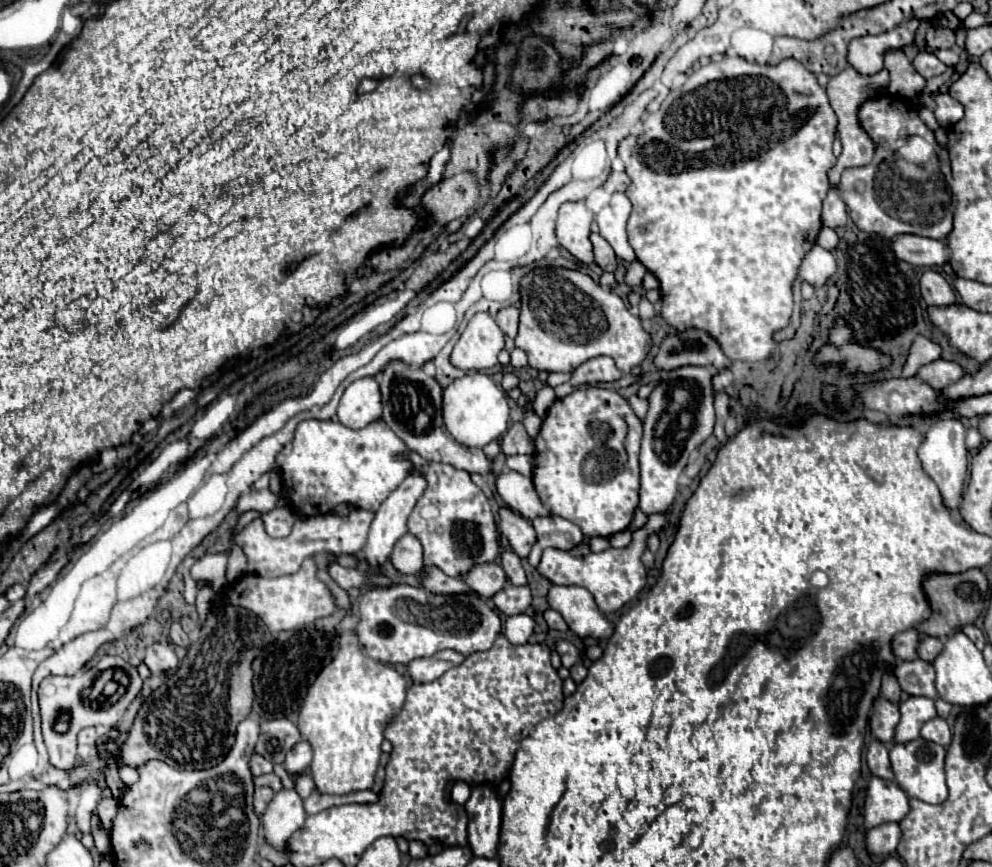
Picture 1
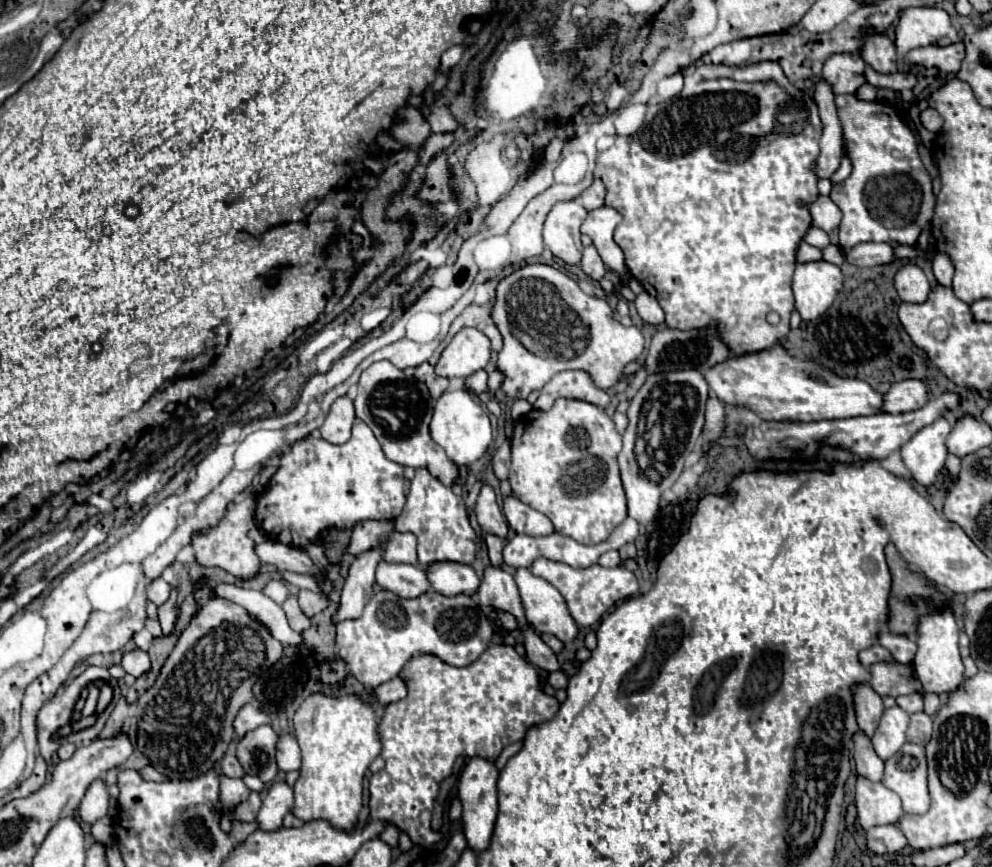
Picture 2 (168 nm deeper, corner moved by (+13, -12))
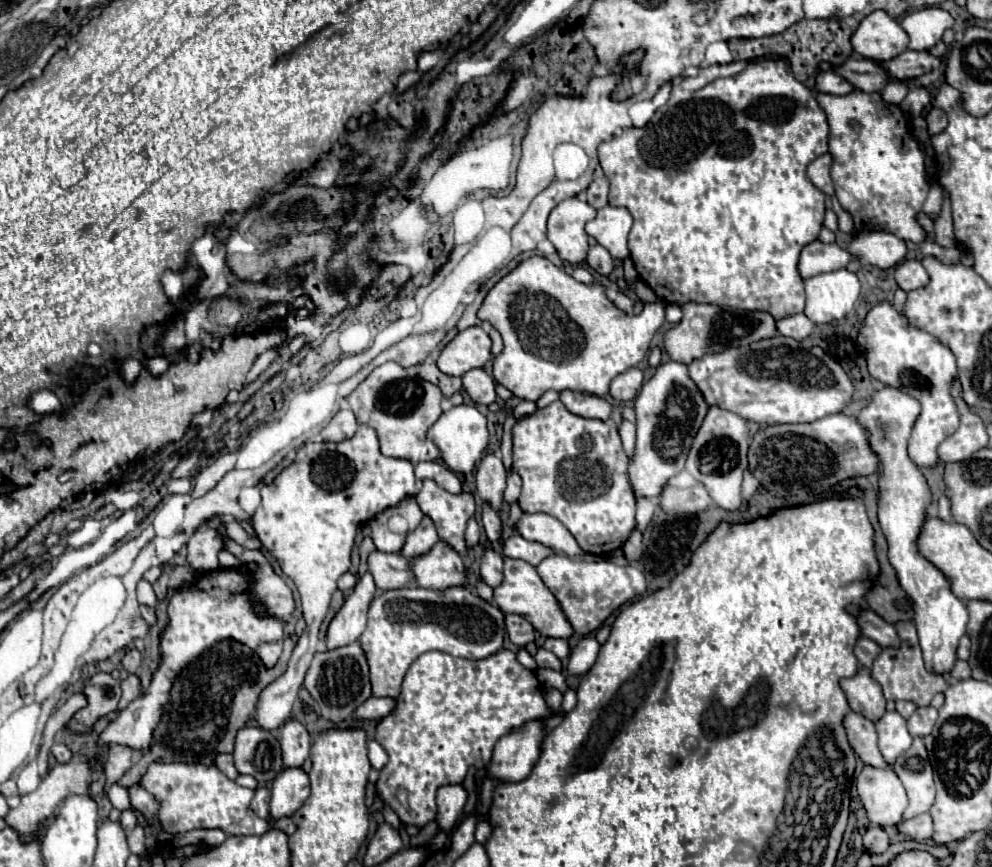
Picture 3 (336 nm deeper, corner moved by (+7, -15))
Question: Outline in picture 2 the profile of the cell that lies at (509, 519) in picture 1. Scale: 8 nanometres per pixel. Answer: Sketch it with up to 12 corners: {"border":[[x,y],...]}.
{"border":[[483,481],[475,515],[485,533],[507,537],[495,489]]}

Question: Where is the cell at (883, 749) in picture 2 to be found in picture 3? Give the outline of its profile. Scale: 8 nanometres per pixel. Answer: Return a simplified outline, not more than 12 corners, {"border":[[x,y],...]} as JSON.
{"border":[[885,712],[875,728],[889,764],[913,742],[907,720]]}

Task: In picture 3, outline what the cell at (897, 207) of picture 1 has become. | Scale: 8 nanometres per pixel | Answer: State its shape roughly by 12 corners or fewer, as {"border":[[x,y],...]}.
{"border":[[877,92],[817,94],[855,232],[915,244],[923,154]]}

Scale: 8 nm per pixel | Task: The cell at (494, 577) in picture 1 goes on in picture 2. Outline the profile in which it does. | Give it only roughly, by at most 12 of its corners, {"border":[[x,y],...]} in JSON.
{"border":[[437,561],[425,573],[447,597],[473,595],[481,583],[471,565]]}

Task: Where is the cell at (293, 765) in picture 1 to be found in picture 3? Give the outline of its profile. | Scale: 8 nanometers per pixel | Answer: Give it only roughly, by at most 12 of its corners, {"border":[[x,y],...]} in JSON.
{"border":[[289,720],[279,730],[285,768],[301,768],[311,738],[305,726]]}

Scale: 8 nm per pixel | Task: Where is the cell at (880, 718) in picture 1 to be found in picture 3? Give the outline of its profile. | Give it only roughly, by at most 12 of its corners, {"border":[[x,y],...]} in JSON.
{"border":[[861,668],[843,678],[853,712],[877,722],[885,714],[883,692]]}

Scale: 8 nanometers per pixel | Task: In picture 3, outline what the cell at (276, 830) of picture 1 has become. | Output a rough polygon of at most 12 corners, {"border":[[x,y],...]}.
{"border":[[285,768],[271,788],[271,820],[293,816],[309,796],[301,768]]}

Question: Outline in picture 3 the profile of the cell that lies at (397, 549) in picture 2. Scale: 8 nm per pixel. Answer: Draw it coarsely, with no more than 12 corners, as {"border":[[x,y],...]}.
{"border":[[425,516],[407,534],[401,554],[409,560],[425,556],[439,542]]}

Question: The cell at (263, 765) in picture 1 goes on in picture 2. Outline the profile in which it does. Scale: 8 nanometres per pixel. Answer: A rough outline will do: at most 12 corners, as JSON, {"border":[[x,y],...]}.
{"border":[[233,753],[219,761],[221,773],[227,777],[245,775]]}

